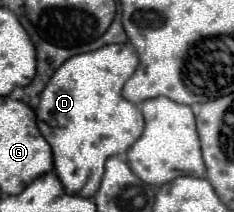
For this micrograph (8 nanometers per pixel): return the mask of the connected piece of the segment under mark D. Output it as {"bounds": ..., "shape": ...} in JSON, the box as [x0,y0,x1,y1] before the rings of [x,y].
{"bounds":[36,44,144,194],"shape":[[[108,44],[94,52],[68,58],[46,84],[40,96],[40,104],[36,108],[36,116],[40,122],[40,132],[54,152],[54,172],[68,192],[78,194],[86,186],[94,166],[105,164],[108,156],[118,156],[126,152],[140,138],[144,130],[144,114],[142,114],[144,102],[132,104],[122,98],[122,86],[134,74],[136,66],[138,56],[134,48],[130,48],[128,44]]]}

